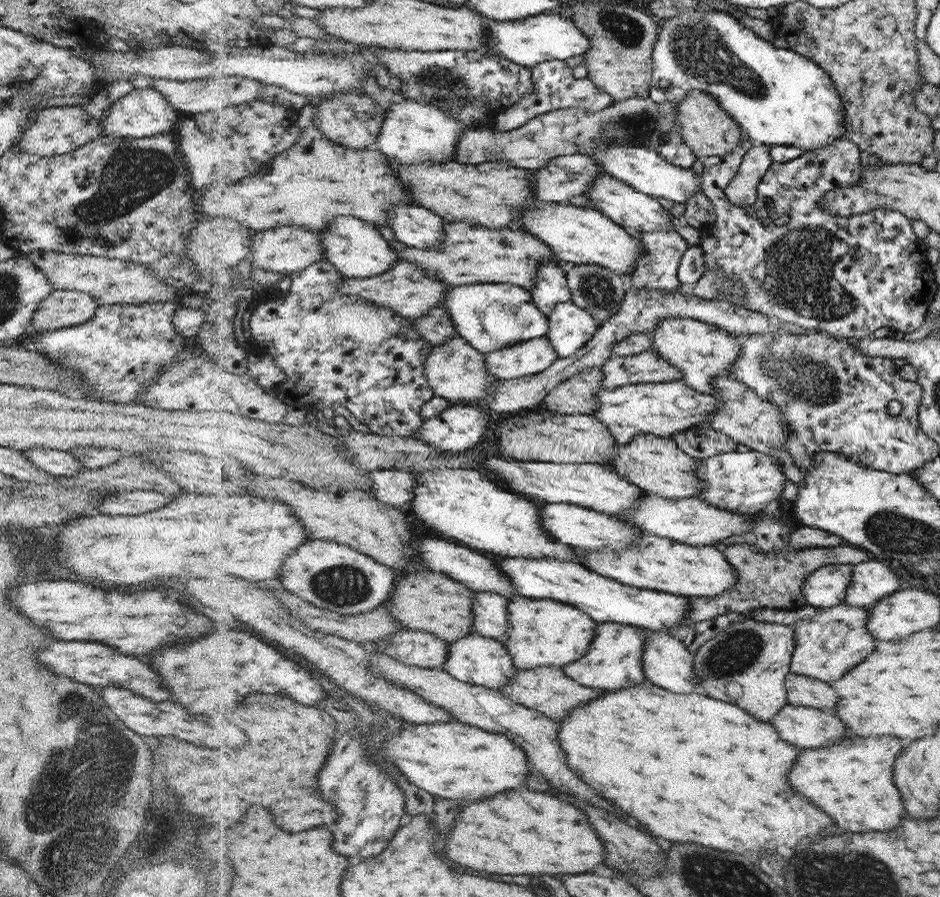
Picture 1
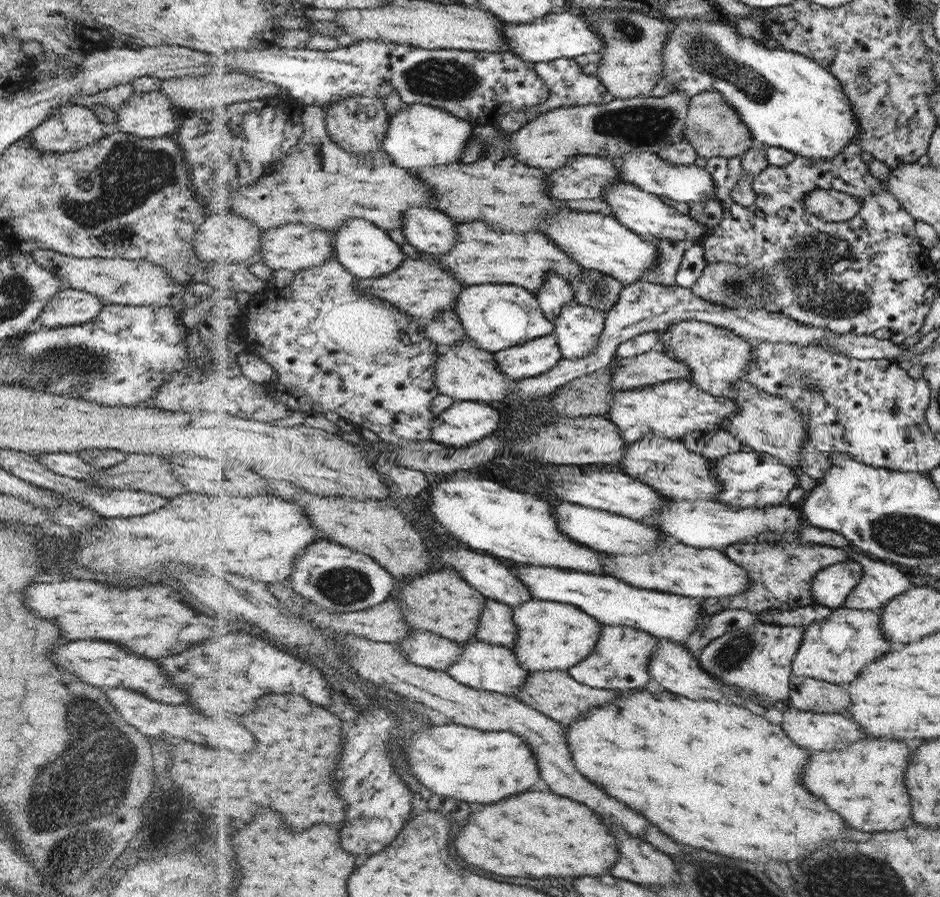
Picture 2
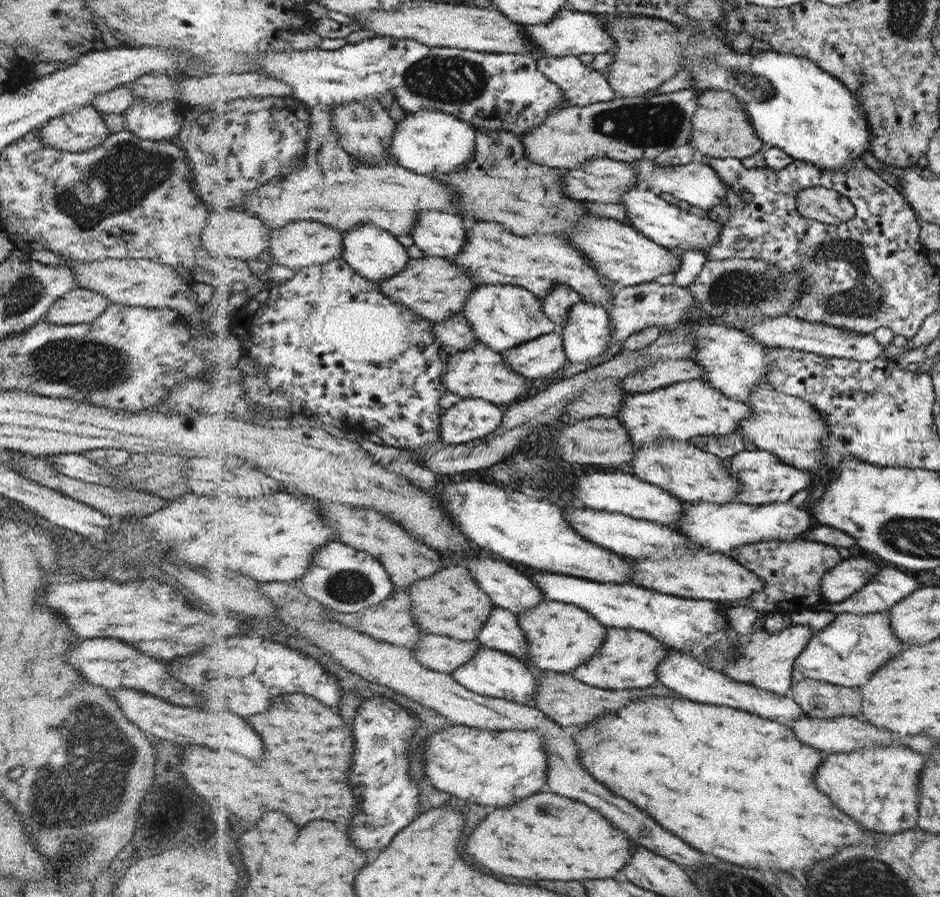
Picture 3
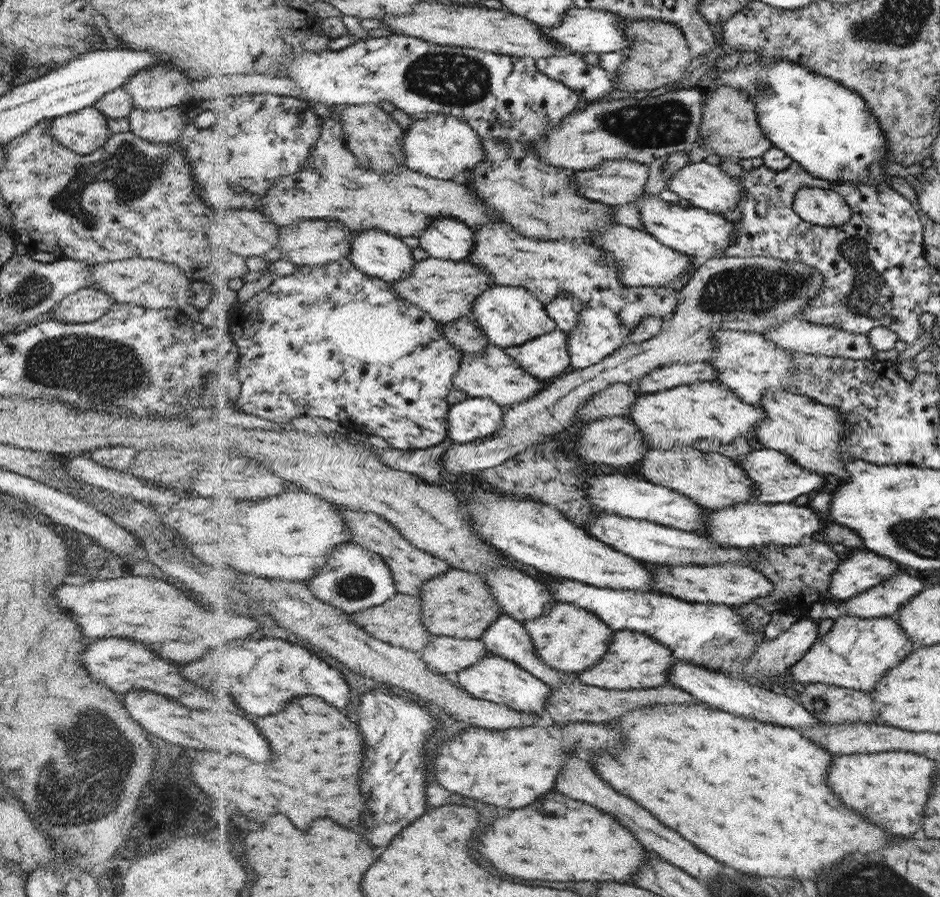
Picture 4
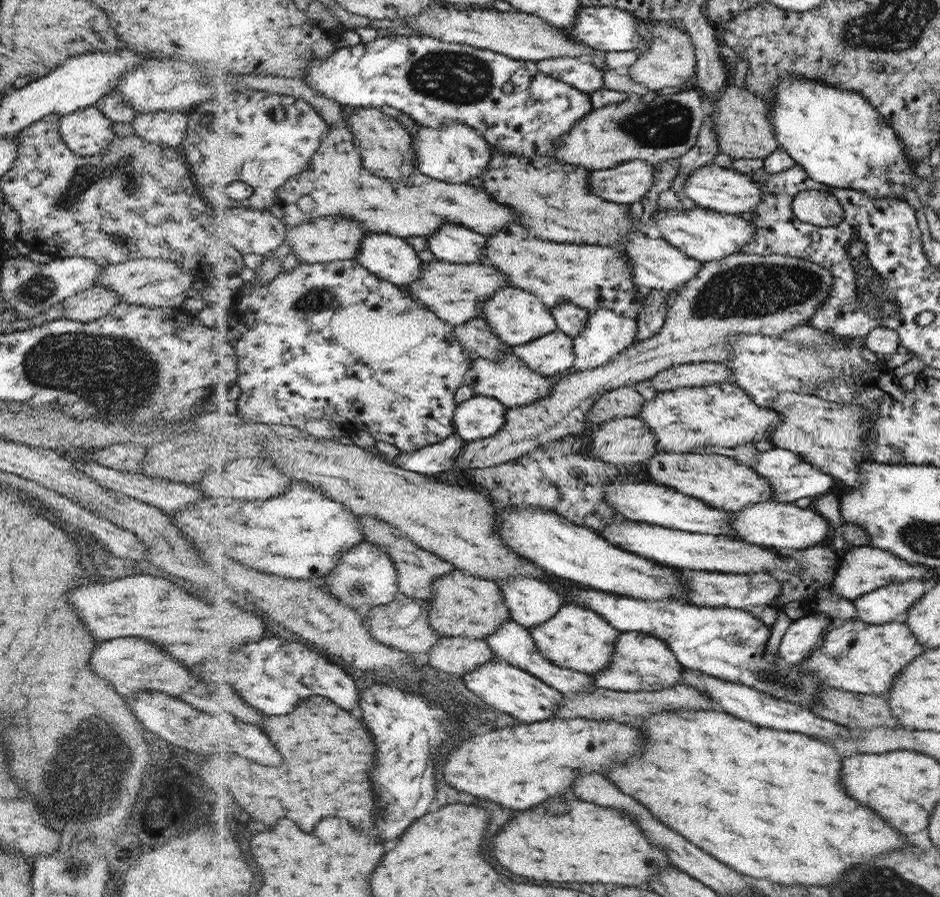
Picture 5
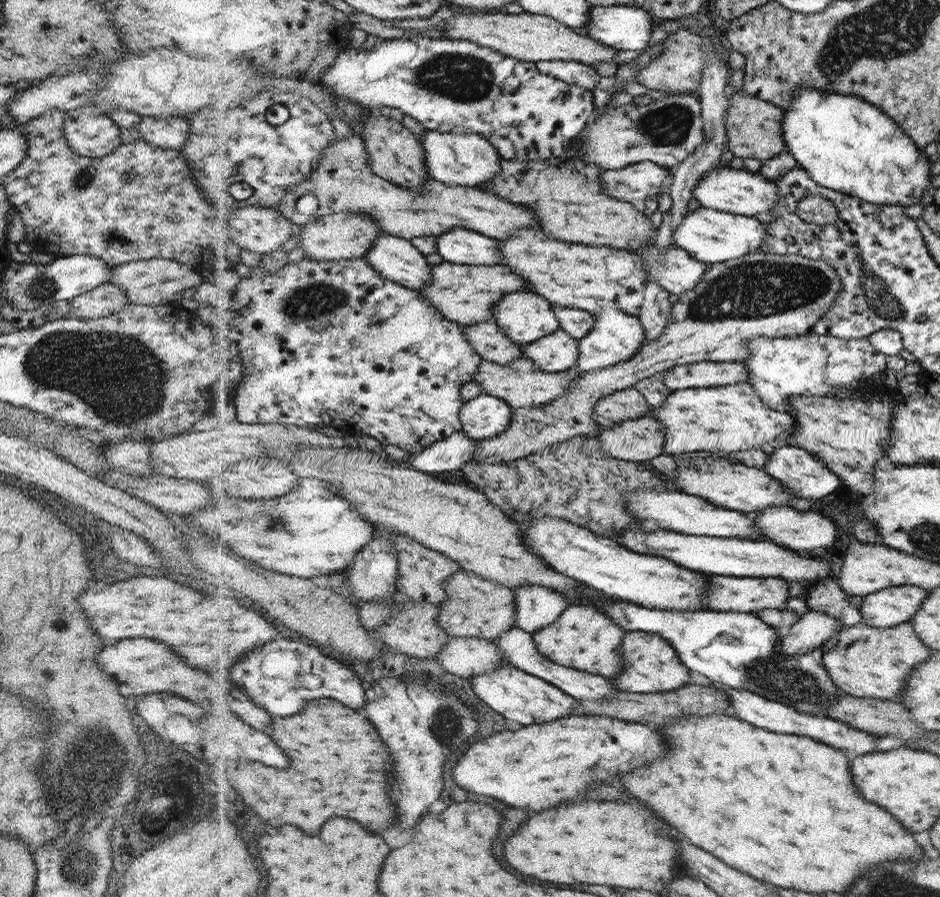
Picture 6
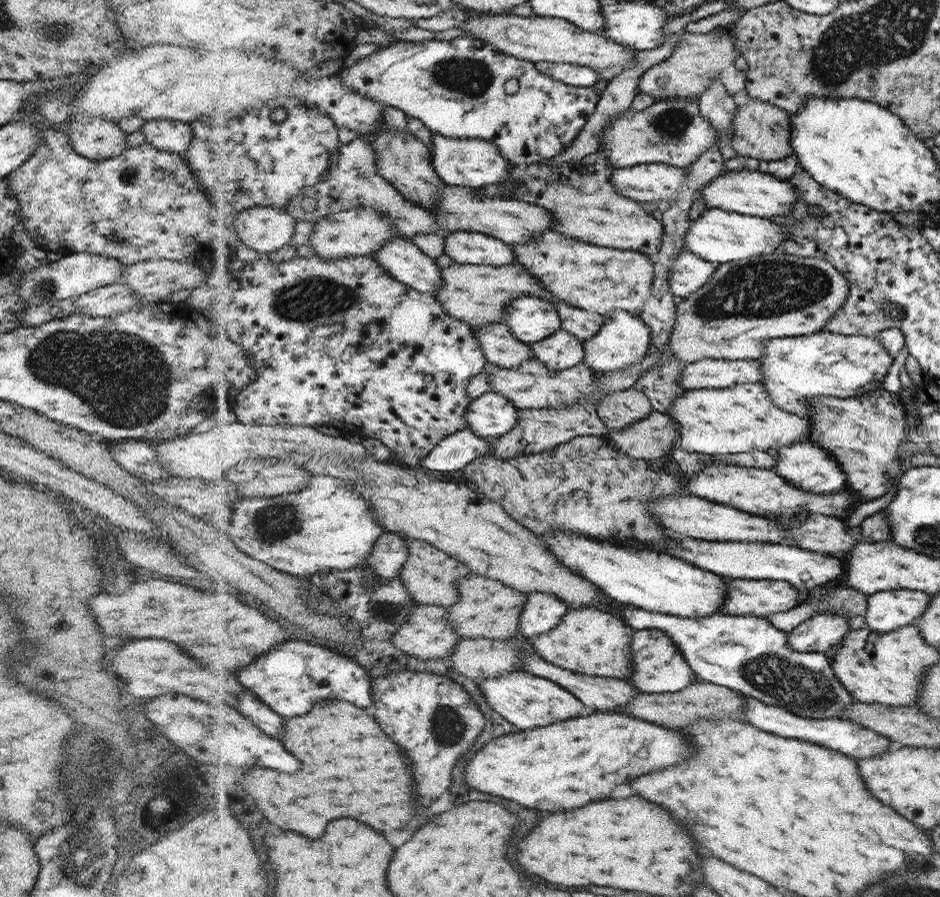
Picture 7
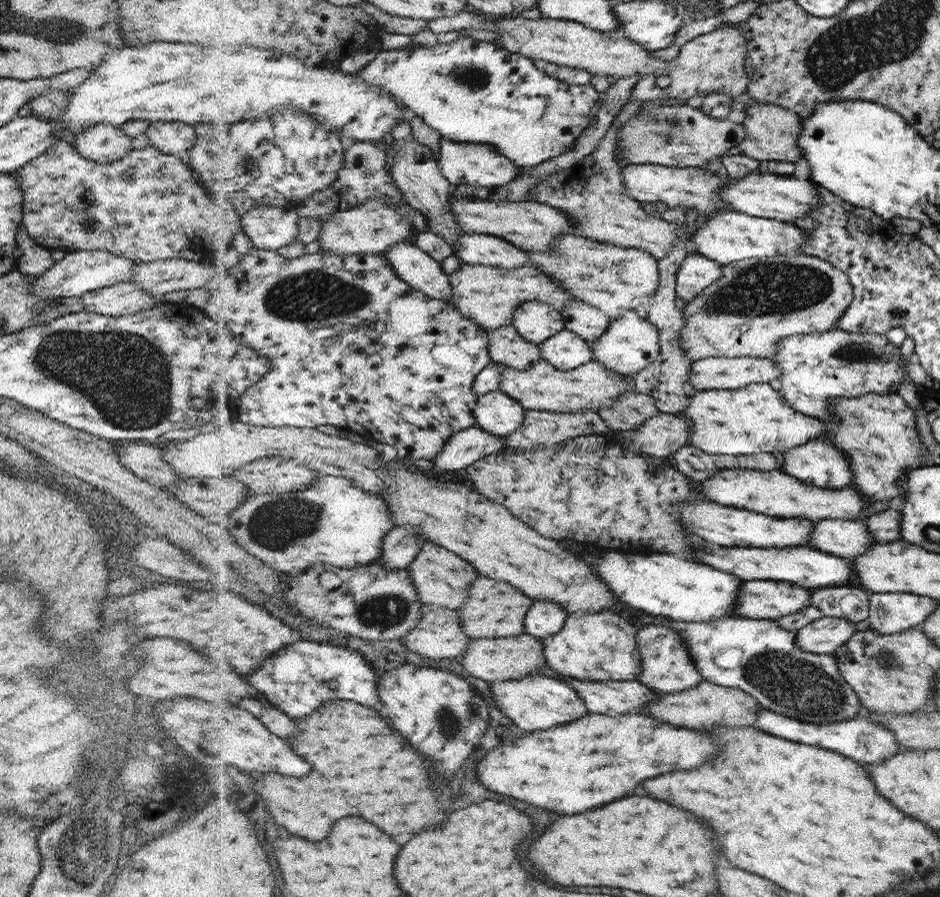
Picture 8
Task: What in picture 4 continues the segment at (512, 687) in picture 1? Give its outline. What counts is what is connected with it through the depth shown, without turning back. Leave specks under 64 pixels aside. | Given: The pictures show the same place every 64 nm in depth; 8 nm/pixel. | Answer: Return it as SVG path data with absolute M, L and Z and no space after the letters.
M573 680L573 682L565 682L565 684L559 684L559 686L549 687L551 688L551 696L549 696L549 700L544 706L545 710L550 713L554 723L562 725L573 722L614 722L614 720L619 720L619 718L633 710L651 704L702 704L702 702L697 702L687 690L670 684L650 689L621 691L598 688L584 684L579 680Z

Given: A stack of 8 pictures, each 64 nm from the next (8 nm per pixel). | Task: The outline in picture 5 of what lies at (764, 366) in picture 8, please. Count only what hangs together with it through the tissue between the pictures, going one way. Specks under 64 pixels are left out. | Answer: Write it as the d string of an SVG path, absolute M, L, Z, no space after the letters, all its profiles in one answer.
M699 362L671 366L650 379L654 388L662 392L690 386L706 386L713 382L728 383L731 374L733 370L724 363Z

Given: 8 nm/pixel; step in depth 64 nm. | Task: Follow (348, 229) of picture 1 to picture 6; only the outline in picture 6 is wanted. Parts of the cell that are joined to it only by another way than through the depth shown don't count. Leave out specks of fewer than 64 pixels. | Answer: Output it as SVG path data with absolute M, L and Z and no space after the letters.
M390 234L375 240L366 258L389 279L420 291L435 278L435 270L426 255L406 238Z

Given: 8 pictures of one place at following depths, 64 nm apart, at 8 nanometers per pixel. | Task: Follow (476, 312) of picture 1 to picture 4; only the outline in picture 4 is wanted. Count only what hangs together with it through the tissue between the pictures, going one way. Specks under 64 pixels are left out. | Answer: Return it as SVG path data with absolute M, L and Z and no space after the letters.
M494 284L475 300L471 316L474 316L485 337L488 337L489 344L505 350L542 337L558 328L555 319L547 313L546 304L540 302L531 291L516 286Z

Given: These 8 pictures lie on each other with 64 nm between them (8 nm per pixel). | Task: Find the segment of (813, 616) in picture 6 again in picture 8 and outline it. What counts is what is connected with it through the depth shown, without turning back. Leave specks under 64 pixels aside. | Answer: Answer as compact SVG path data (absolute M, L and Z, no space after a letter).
M823 616L797 630L797 645L812 654L833 655L856 632L856 624L851 620Z

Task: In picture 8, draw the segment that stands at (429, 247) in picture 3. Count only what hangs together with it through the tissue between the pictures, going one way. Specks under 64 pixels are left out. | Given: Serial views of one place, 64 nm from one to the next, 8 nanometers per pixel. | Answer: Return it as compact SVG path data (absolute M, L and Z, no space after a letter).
M464 233L454 250L469 265L512 269L531 264L527 251L496 235Z

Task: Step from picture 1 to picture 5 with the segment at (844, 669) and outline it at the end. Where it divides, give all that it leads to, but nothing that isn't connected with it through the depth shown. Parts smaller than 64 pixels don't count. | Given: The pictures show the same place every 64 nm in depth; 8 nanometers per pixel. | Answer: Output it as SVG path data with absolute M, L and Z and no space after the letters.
M857 618L854 621L836 622L835 626L828 630L827 636L822 638L819 646L803 660L801 667L807 675L816 677L828 687L848 690L856 694L888 694L894 676L920 654L922 654L922 646L919 640L909 626L900 619L887 624L872 624Z

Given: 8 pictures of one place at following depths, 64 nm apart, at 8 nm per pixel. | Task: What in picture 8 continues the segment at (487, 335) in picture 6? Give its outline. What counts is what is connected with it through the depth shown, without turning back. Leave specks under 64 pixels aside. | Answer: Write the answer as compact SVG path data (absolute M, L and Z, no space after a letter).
M512 326L487 329L489 334L488 352L492 361L504 367L522 370L541 359L539 346L528 342Z

